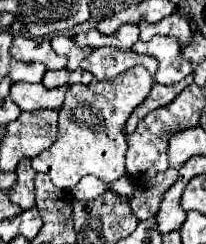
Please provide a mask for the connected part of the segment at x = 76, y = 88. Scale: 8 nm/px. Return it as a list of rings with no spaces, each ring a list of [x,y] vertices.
[[[133,67],[111,81],[97,81],[97,83],[93,81],[89,85],[71,85],[67,91],[67,97],[65,97],[65,105],[59,109],[57,141],[47,151],[43,151],[31,159],[33,169],[39,173],[47,173],[51,177],[53,185],[59,189],[65,189],[65,191],[75,187],[79,183],[79,179],[85,175],[95,175],[105,183],[127,175],[127,171],[125,171],[127,135],[123,133],[123,125],[129,119],[129,115],[133,113],[133,109],[143,103],[143,99],[151,91],[151,85],[153,85],[153,77],[151,77],[151,73],[147,73],[145,67]]]

